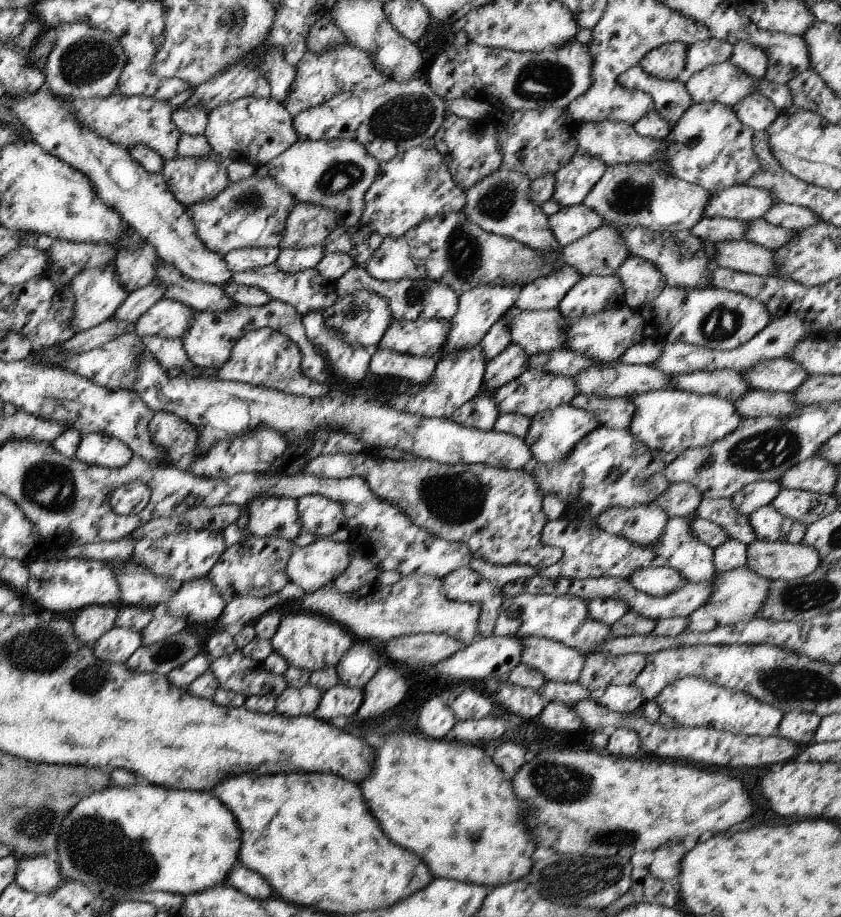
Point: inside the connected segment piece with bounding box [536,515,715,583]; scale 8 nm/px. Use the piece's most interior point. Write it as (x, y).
(587, 551)

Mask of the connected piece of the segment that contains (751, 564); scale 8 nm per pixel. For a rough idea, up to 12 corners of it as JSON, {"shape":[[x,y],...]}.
{"shape":[[756,539],[746,568],[771,582],[800,580],[820,566],[802,543]]}

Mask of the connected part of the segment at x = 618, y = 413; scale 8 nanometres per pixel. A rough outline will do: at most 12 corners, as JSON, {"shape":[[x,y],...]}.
{"shape":[[595,398],[589,410],[600,426],[628,429],[631,398]]}

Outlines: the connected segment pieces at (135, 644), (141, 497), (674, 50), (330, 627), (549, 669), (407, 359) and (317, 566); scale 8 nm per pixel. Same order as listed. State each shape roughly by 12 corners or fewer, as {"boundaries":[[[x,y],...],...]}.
{"boundaries":[[[113,626],[92,647],[101,661],[125,663],[139,631]],[[138,479],[108,495],[115,515],[137,515],[151,490]],[[666,43],[639,67],[659,79],[681,78],[686,46]],[[283,613],[271,649],[288,667],[335,667],[355,639],[332,619]],[[547,638],[519,640],[520,663],[547,681],[578,681],[585,656]],[[375,347],[368,371],[398,377],[419,388],[430,380],[436,358]],[[319,539],[293,550],[286,577],[306,594],[347,569],[350,542]]]}

